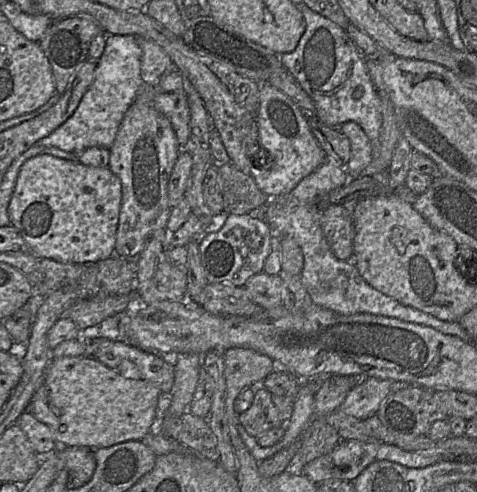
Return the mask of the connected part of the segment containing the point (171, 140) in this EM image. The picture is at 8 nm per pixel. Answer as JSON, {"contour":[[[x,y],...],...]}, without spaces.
{"contour":[[[176,68],[168,71],[157,86],[144,85],[129,108],[110,148],[109,168],[122,182],[122,205],[115,244],[115,254],[135,260],[151,235],[165,229],[171,208],[167,185],[179,156],[179,144],[170,121],[153,105],[158,93],[183,91],[184,77]]]}

